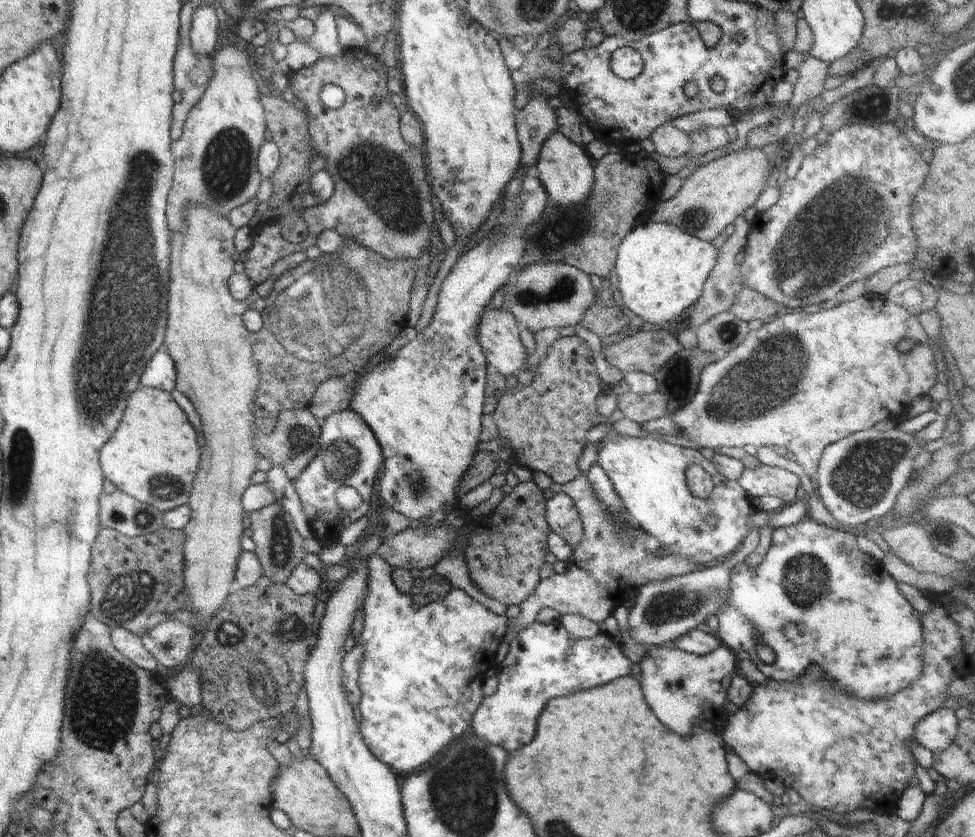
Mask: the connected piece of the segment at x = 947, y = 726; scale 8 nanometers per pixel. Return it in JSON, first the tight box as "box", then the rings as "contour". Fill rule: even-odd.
{"box":[914,707,958,752],"contour":[[[940,707],[914,726],[915,739],[930,752],[945,751],[954,742],[958,723],[954,710]]]}

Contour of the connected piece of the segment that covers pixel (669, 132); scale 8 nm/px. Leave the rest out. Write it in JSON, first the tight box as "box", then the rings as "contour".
{"box":[650,122,691,158],"contour":[[[672,122],[655,128],[650,135],[654,142],[655,151],[668,158],[689,155],[691,152],[691,140],[687,133],[674,127]]]}

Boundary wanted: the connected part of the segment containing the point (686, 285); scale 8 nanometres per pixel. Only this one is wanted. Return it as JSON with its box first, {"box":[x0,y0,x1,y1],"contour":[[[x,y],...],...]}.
{"box":[615,221,718,324],"contour":[[[645,221],[636,225],[619,244],[615,260],[616,274],[620,294],[623,294],[625,308],[640,316],[643,322],[666,324],[672,322],[690,308],[702,294],[704,283],[718,258],[717,243],[709,243],[684,232],[680,225],[672,221]]]}

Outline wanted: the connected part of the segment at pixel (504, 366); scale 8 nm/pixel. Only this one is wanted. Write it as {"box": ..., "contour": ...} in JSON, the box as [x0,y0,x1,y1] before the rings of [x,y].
{"box":[477,307,528,377],"contour":[[[486,307],[478,321],[477,339],[486,362],[505,377],[514,376],[527,359],[528,354],[520,341],[521,329],[506,307]]]}

